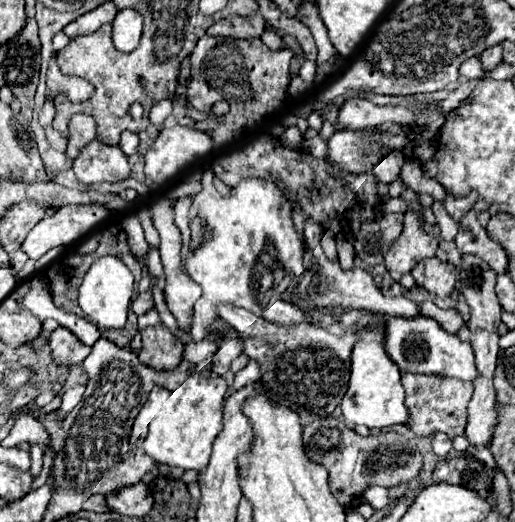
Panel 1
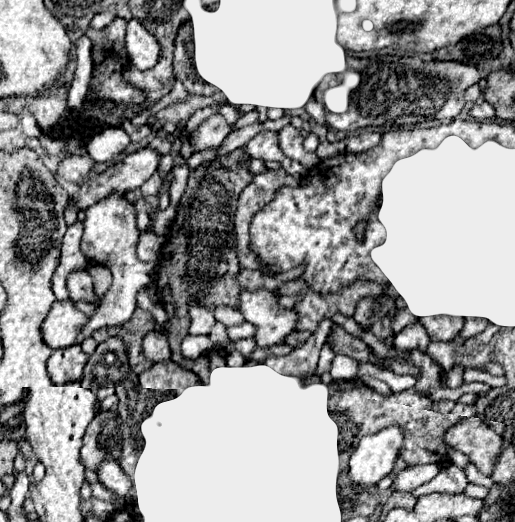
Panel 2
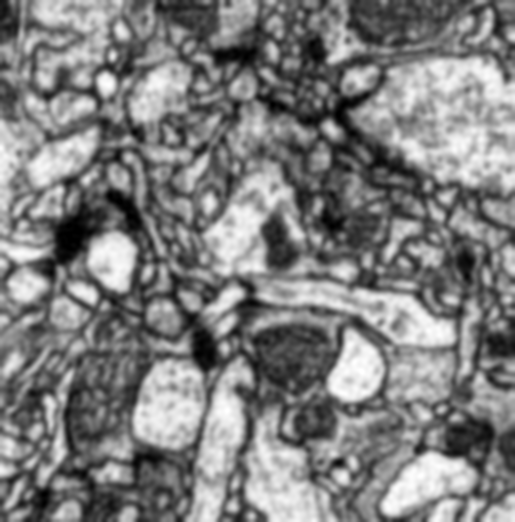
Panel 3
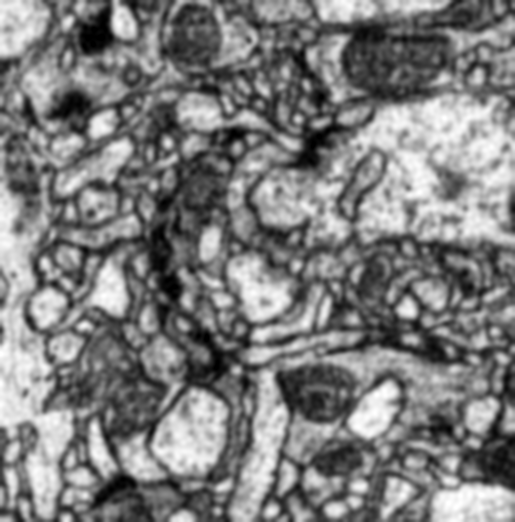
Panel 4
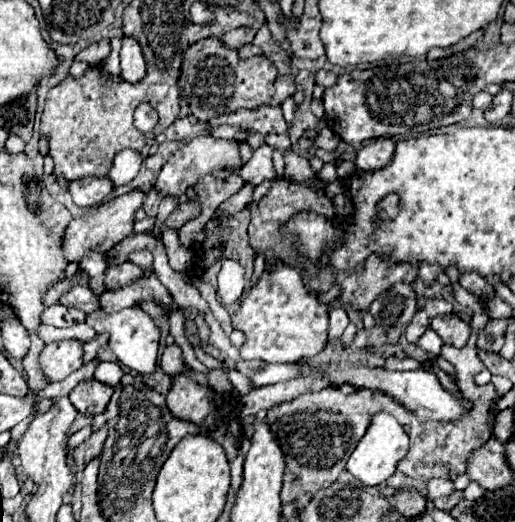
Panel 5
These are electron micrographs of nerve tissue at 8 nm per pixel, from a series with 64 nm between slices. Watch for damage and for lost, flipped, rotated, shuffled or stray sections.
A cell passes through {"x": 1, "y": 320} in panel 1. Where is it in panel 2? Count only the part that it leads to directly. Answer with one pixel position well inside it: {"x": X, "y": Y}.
{"x": 59, "y": 330}

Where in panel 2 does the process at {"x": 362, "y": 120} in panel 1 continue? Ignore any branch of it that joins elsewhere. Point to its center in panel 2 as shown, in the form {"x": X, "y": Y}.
{"x": 368, "y": 140}

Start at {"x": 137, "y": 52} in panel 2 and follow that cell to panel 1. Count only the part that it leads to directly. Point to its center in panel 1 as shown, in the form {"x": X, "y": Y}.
{"x": 127, "y": 29}

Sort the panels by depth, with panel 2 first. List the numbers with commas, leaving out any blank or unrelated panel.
2, 4, 5, 3, 1

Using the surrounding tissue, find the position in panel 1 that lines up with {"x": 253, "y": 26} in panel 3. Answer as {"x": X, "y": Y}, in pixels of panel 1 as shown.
{"x": 278, "y": 89}

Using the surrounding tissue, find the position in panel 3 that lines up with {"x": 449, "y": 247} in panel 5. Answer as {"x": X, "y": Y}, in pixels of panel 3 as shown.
{"x": 426, "y": 168}

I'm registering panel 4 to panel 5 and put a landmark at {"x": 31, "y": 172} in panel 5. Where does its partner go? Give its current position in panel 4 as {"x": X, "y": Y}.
{"x": 13, "y": 124}

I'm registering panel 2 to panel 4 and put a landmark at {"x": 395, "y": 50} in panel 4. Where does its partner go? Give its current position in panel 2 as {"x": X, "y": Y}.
{"x": 408, "y": 80}

